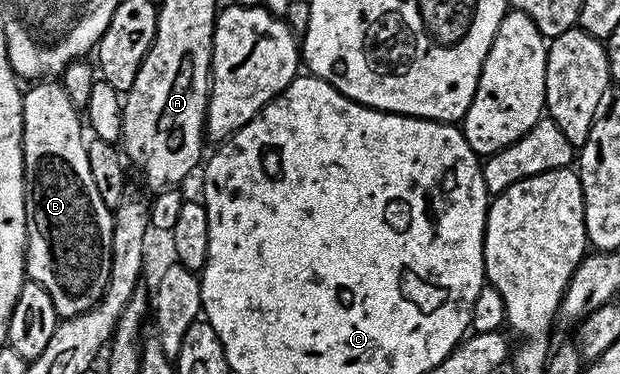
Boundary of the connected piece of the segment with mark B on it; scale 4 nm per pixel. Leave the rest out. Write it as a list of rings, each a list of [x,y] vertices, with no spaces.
[[[38,80],[34,86],[22,95],[22,163],[24,164],[24,176],[26,177],[26,277],[29,281],[40,284],[48,296],[52,296],[52,304],[56,308],[59,319],[71,318],[77,314],[83,314],[94,309],[94,305],[102,299],[106,293],[108,276],[112,268],[112,228],[114,216],[109,208],[100,200],[100,192],[96,192],[96,183],[92,181],[92,168],[88,168],[87,139],[82,139],[84,134],[84,122],[80,117],[79,107],[68,100],[68,92],[58,80]]]

